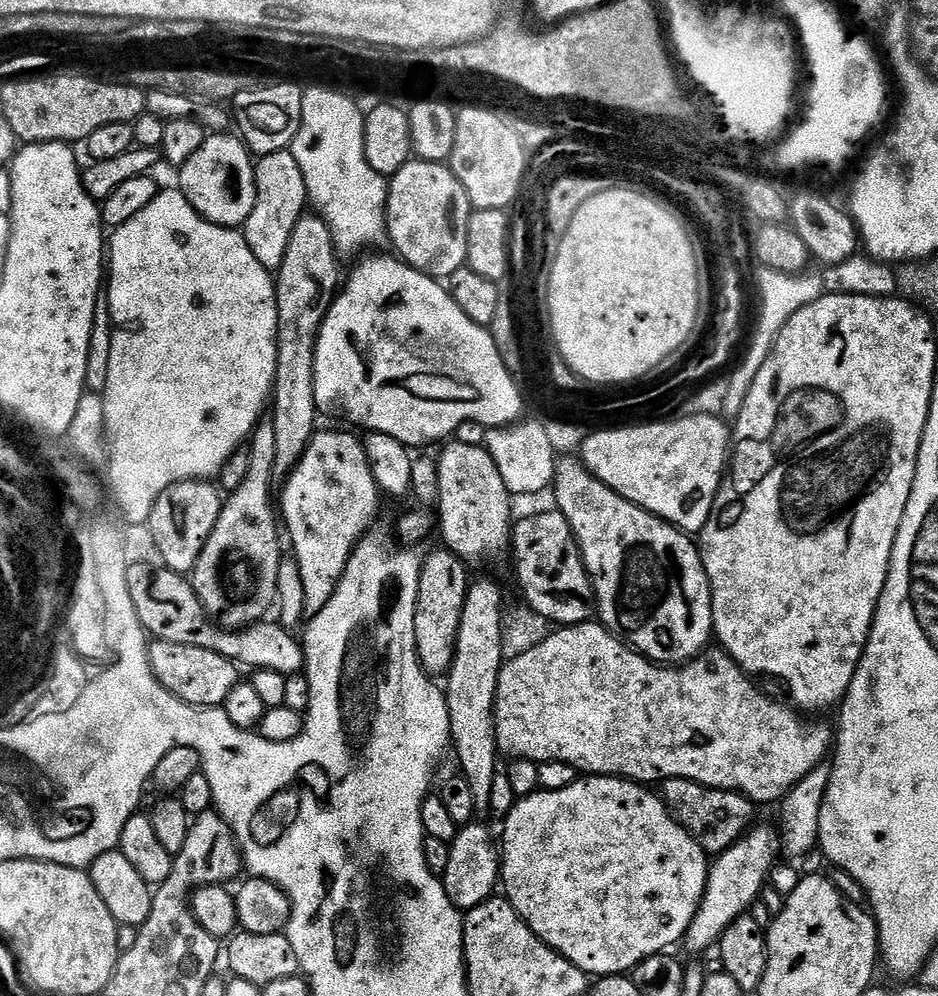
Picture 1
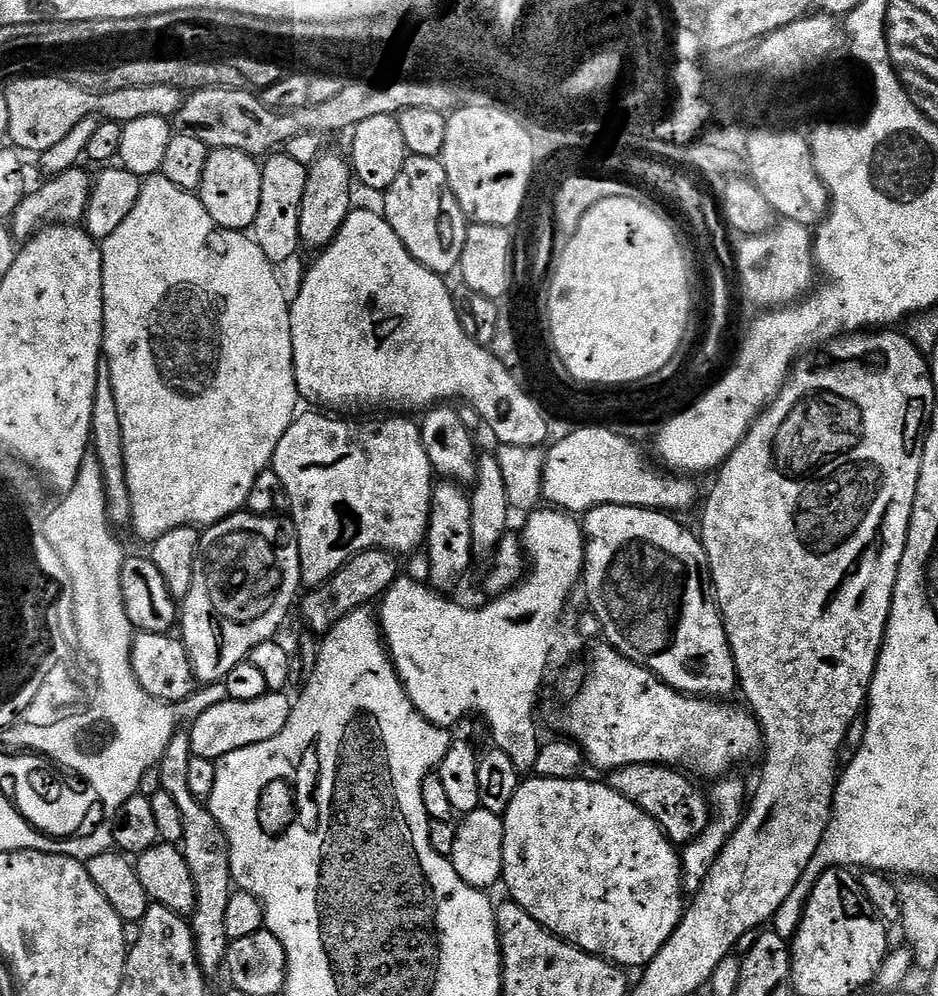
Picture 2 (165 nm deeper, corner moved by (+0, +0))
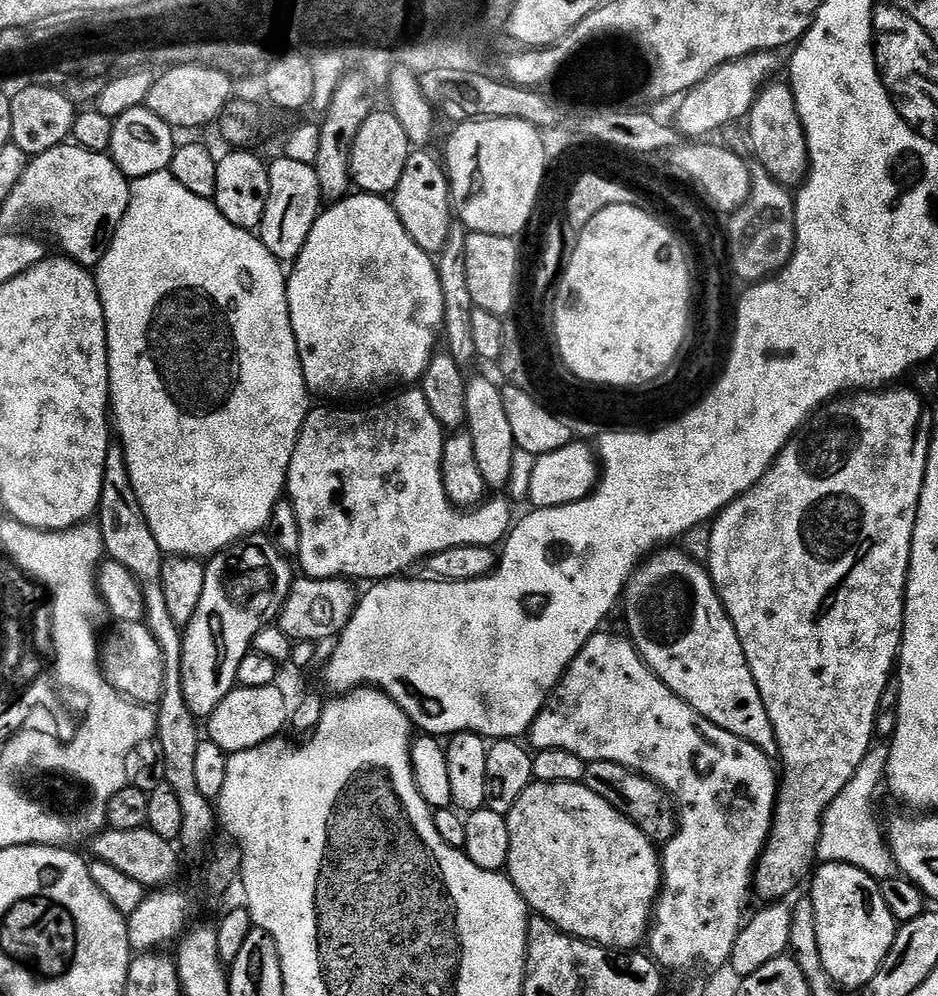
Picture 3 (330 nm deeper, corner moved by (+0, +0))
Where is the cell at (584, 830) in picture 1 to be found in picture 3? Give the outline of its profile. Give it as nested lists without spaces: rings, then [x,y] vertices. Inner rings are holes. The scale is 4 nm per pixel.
[[[533,782],[509,810],[510,854],[506,875],[535,915],[577,940],[587,940],[609,950],[636,950],[650,932],[657,899],[662,891],[662,856],[620,808],[598,798],[583,782],[541,784]]]

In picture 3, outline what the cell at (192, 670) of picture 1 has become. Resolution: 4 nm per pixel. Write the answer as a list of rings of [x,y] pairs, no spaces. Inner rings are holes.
[[[117,623],[116,629],[102,644],[102,671],[123,696],[145,706],[159,705],[166,682],[164,655],[147,623]]]

